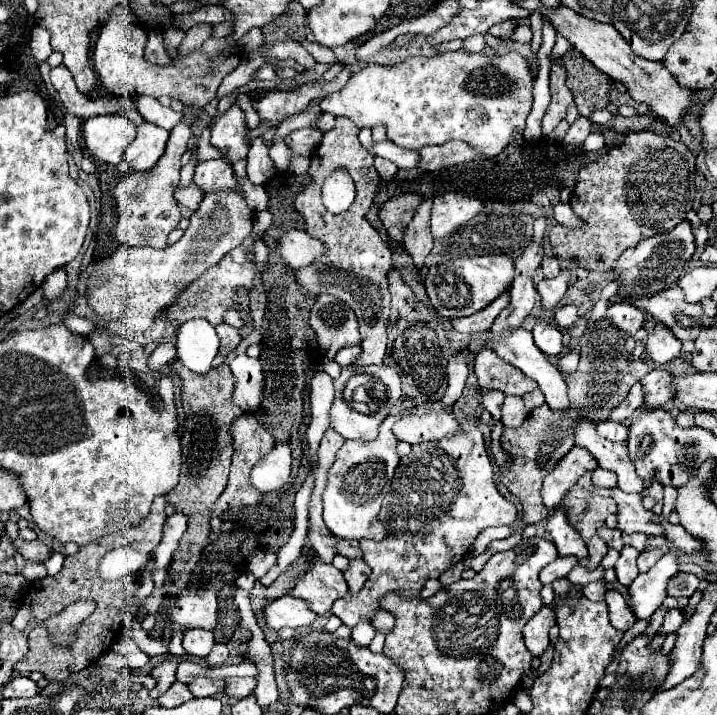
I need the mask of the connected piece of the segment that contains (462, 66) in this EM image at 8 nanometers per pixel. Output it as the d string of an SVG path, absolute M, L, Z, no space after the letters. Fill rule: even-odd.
M467 50L445 52L433 58L407 58L393 66L369 64L349 78L345 88L323 98L323 112L333 116L347 116L359 128L373 128L375 124L385 124L387 138L397 146L407 150L419 150L425 144L445 144L449 140L463 140L473 146L481 156L497 156L515 134L525 130L525 118L533 104L533 76L527 62L517 54L509 52L503 56L473 54Z

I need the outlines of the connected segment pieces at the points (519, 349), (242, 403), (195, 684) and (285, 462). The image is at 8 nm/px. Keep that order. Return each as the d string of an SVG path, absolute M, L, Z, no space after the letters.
M525 328L513 330L507 338L503 338L497 344L497 354L539 384L541 392L545 394L545 404L551 410L567 410L569 406L567 384L561 372L535 346L533 334L529 330Z
M233 356L231 362L231 372L237 378L235 386L235 404L243 412L253 412L261 404L261 382L263 382L263 366L259 358L249 358L249 356Z
M195 678L191 684L189 684L189 690L201 698L201 696L219 696L223 694L227 688L227 682L225 680L213 680L213 678Z
M287 442L275 444L275 448L253 466L251 484L263 492L281 490L289 480L291 460L291 446Z

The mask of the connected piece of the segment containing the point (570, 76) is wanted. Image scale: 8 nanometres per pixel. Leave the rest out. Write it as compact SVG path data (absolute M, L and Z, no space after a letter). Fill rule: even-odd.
M575 48L565 52L561 64L567 70L567 88L573 92L577 110L581 116L589 118L593 110L603 110L609 104L609 84L611 78L603 76L587 58Z

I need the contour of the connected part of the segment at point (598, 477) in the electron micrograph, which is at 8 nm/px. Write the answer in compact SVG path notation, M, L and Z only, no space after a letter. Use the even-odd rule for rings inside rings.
M597 468L597 470L593 472L591 482L593 482L595 486L599 486L599 488L615 488L615 486L617 486L617 476L615 476L615 472Z

